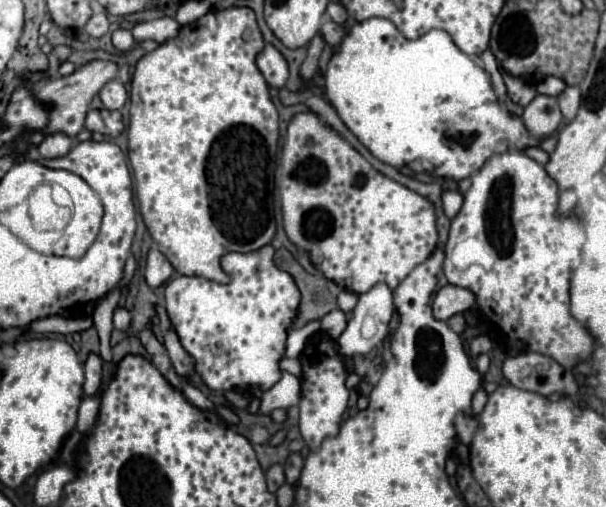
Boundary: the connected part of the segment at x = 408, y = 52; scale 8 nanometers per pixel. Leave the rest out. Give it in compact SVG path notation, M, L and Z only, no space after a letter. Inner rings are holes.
M374 17L352 25L340 51L334 53L328 63L326 99L336 107L344 125L376 159L392 167L406 165L416 173L432 173L460 181L478 171L494 153L538 145L526 131L522 119L510 115L502 103L498 103L484 69L480 69L472 57L464 55L442 29L432 29L420 39L410 41L388 19Z

